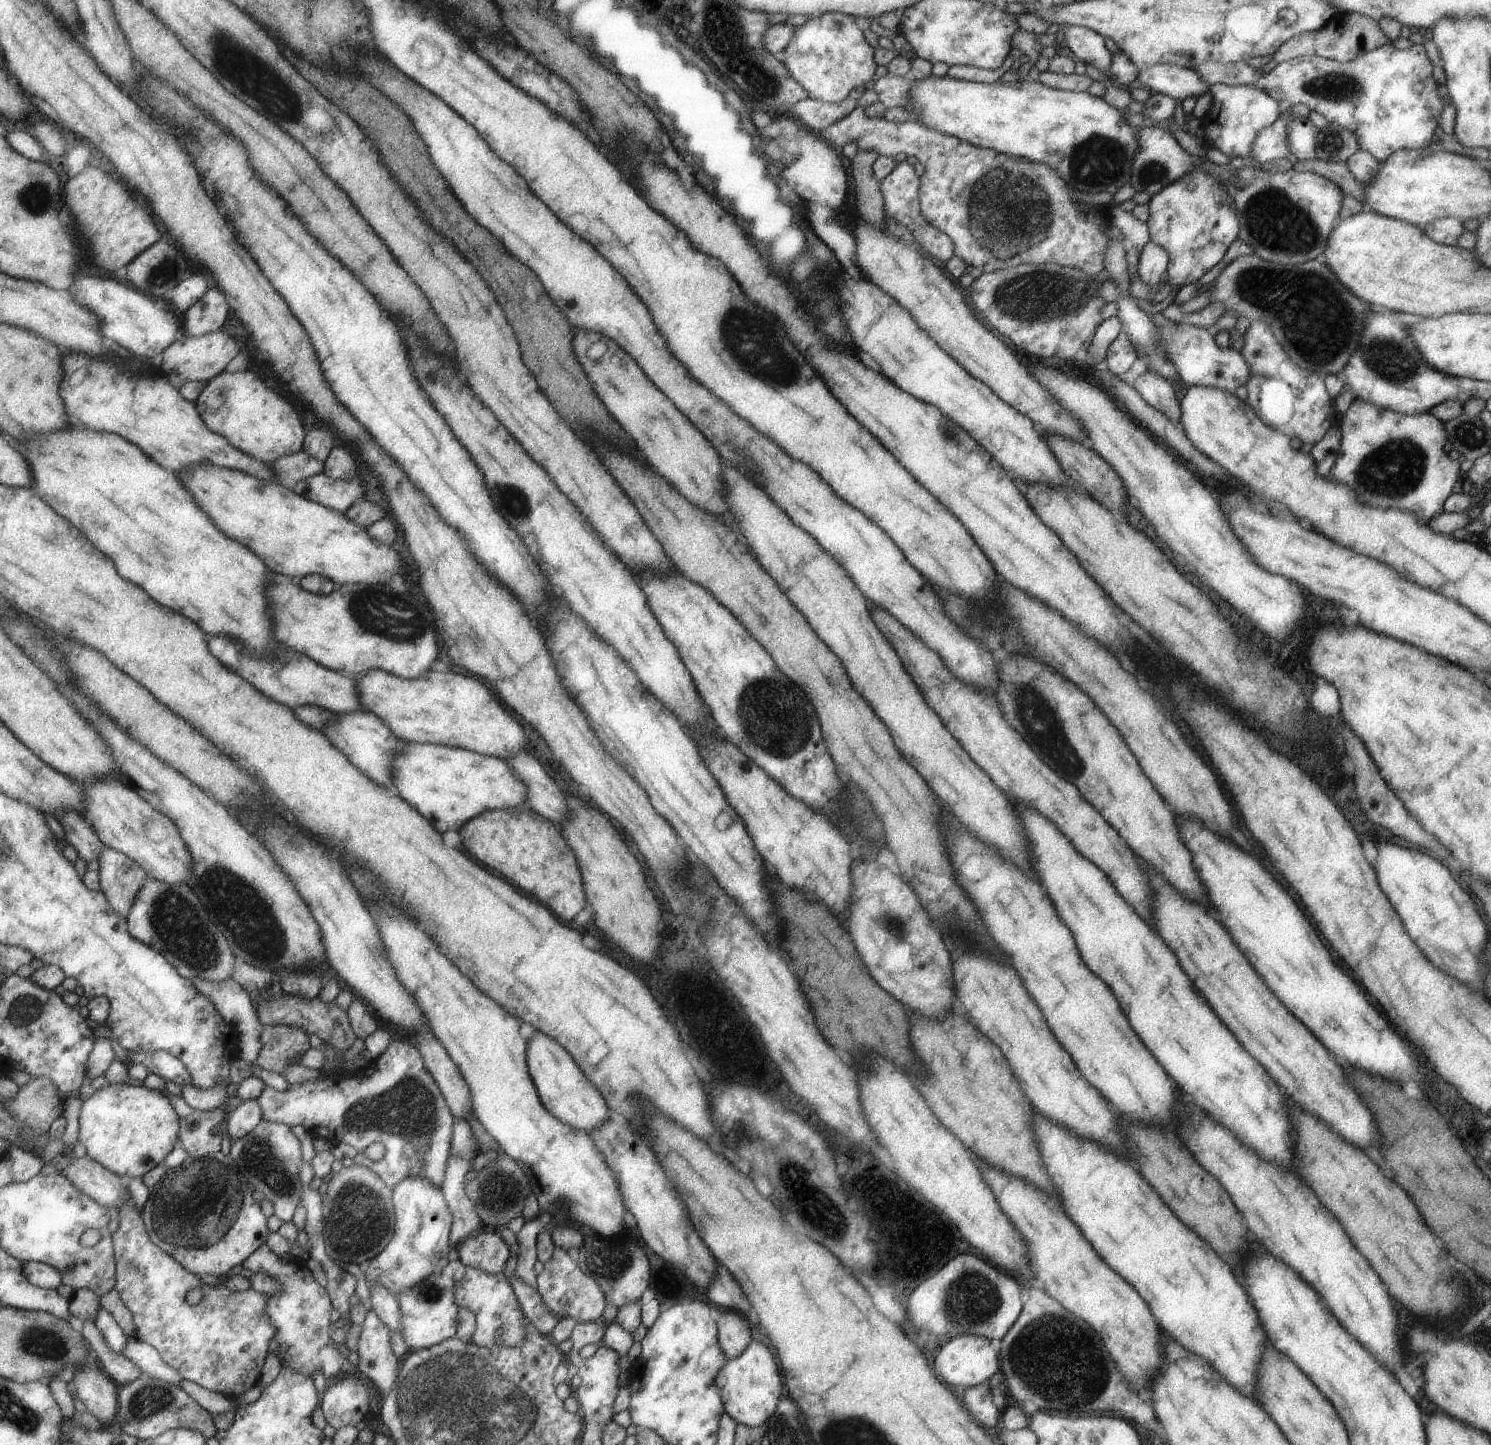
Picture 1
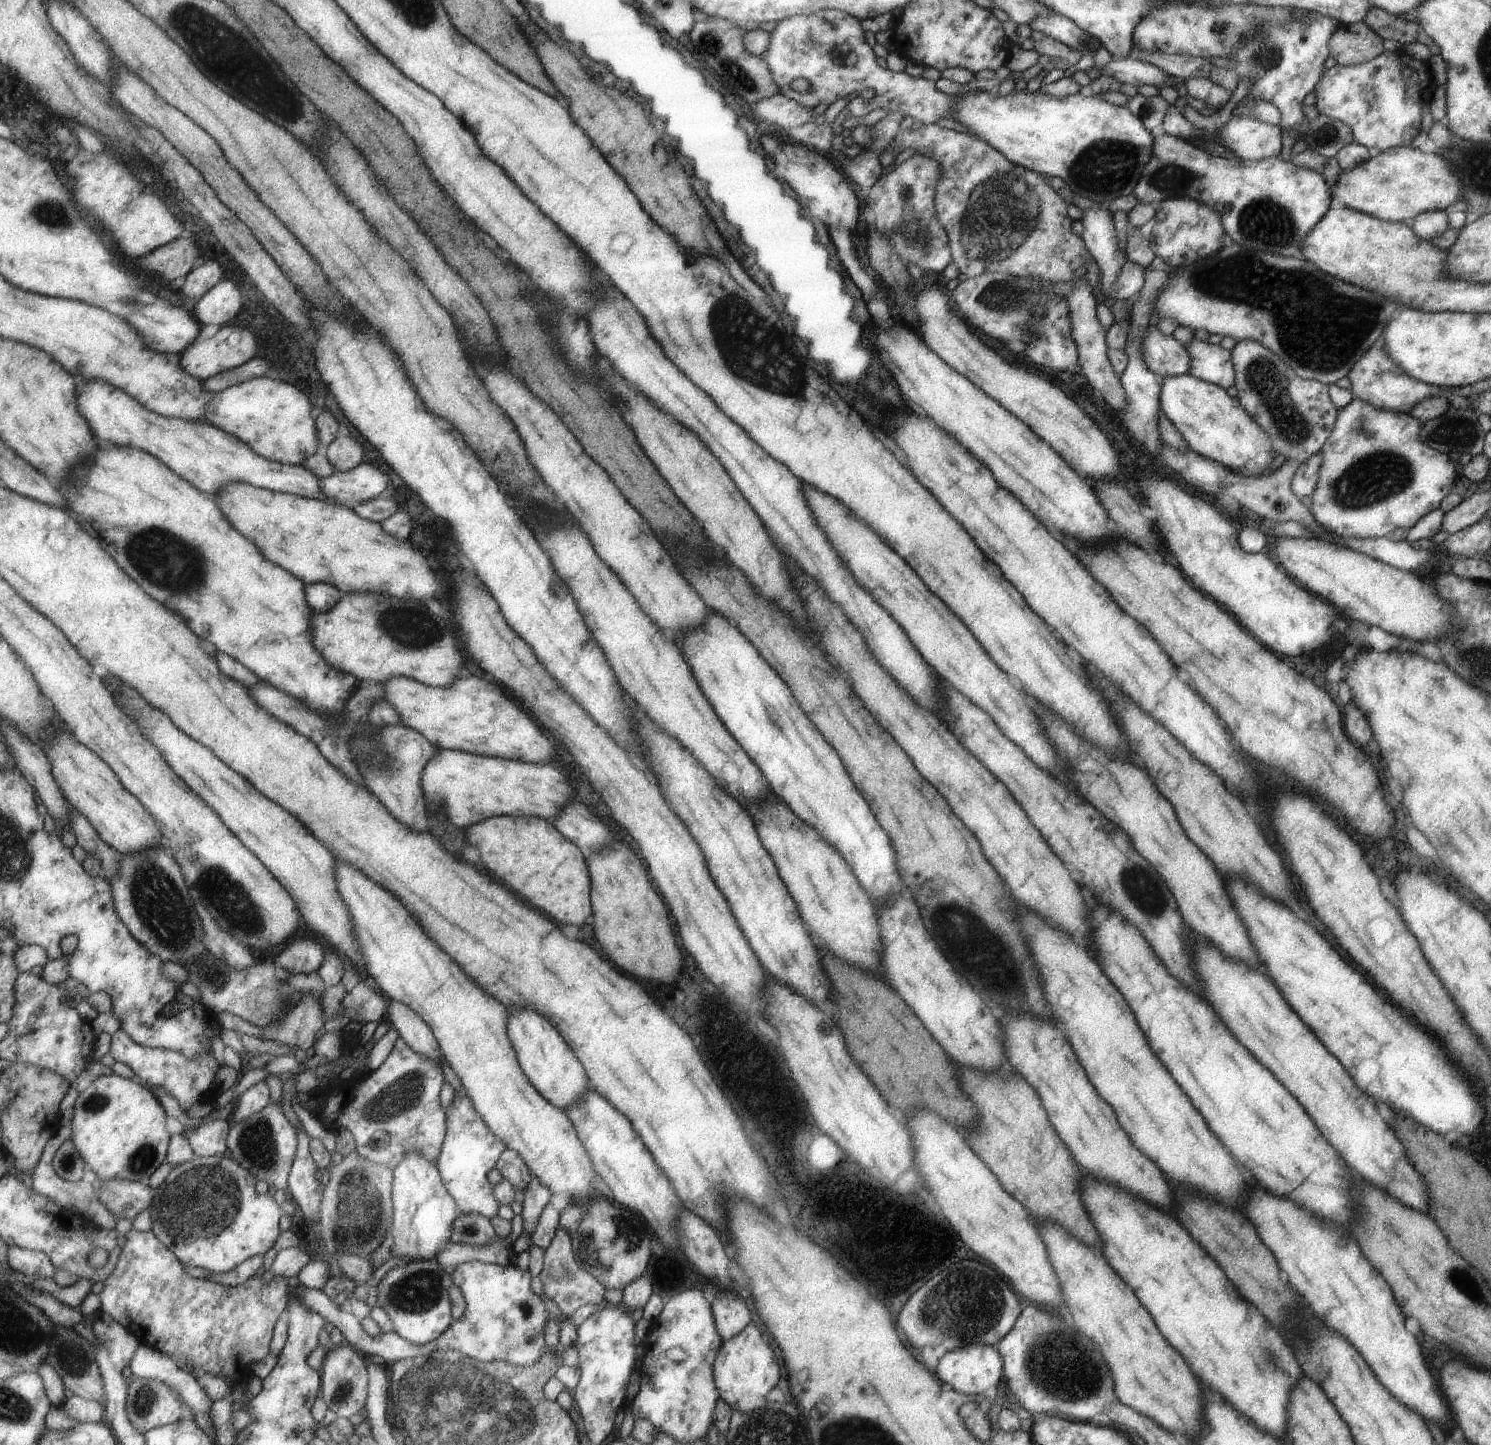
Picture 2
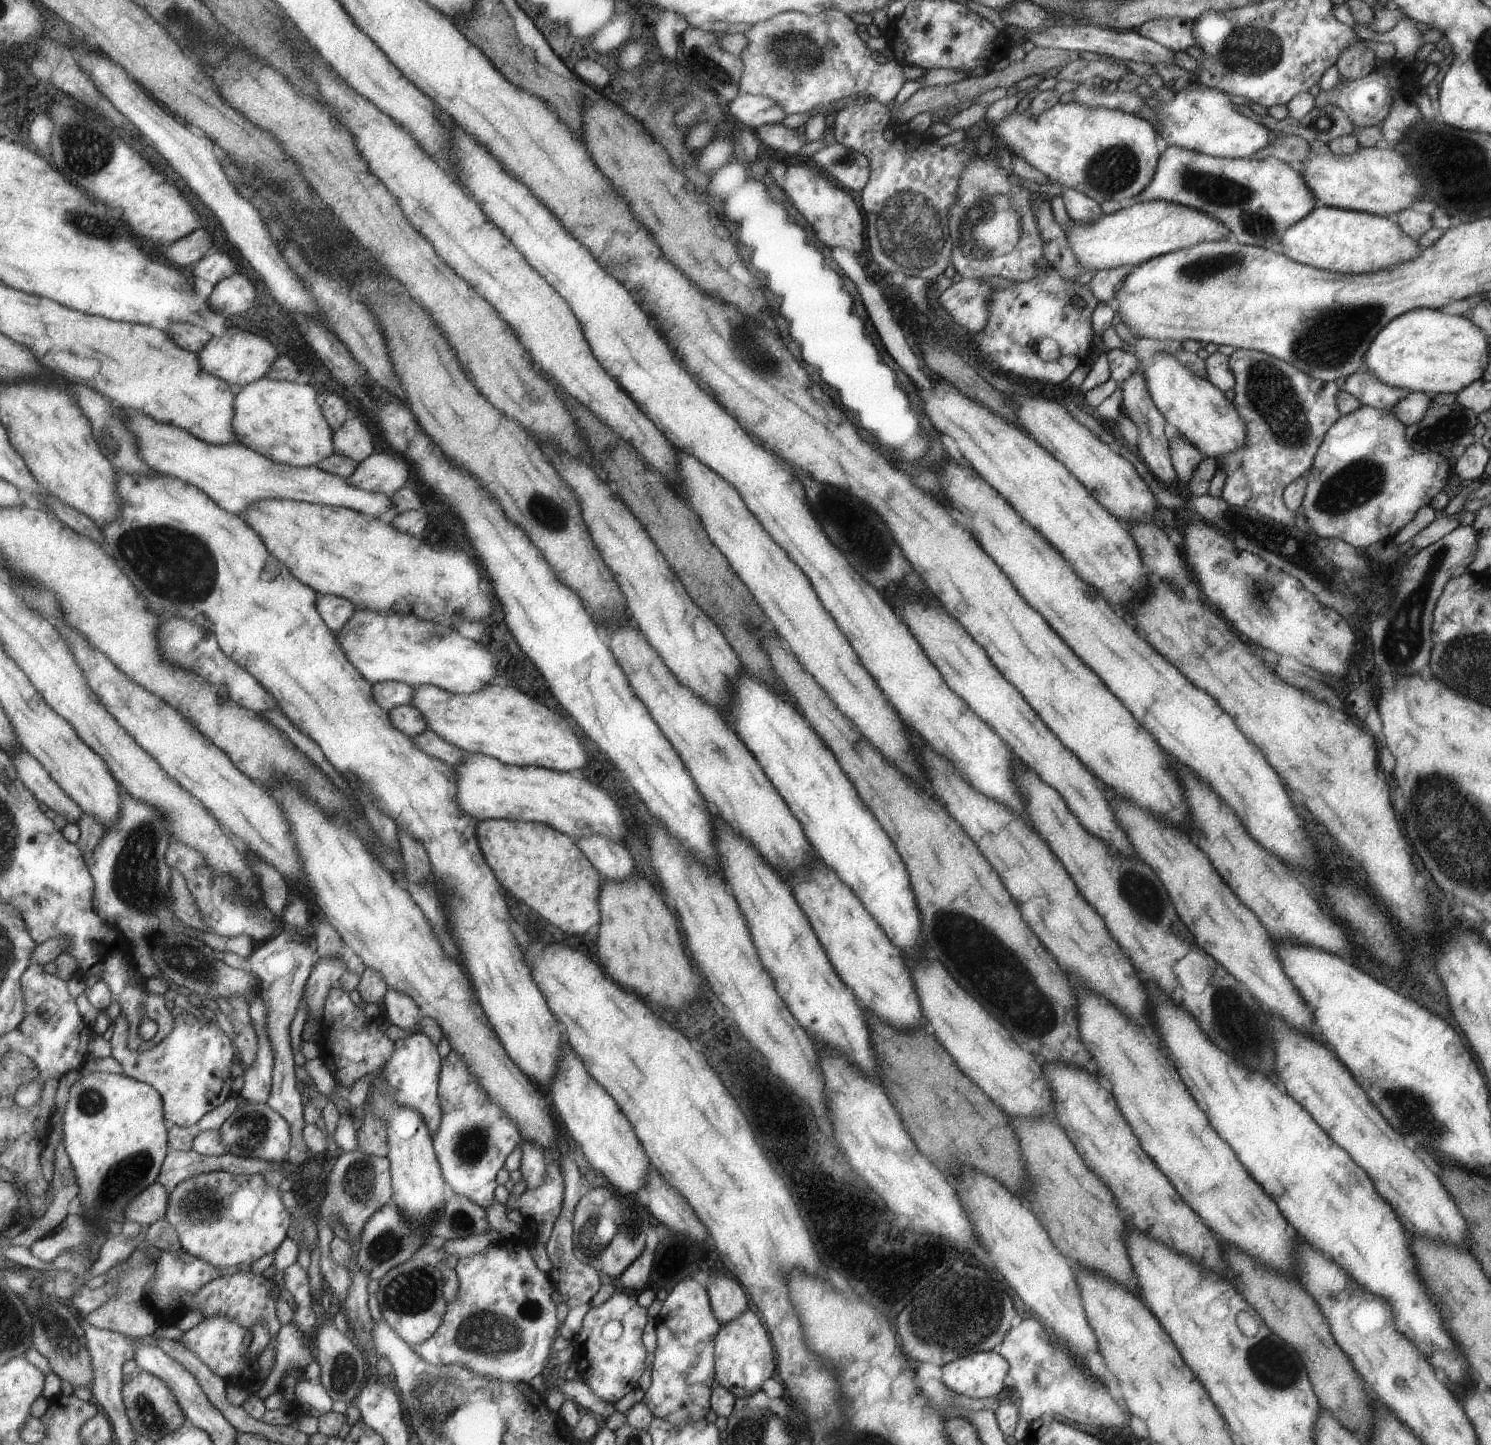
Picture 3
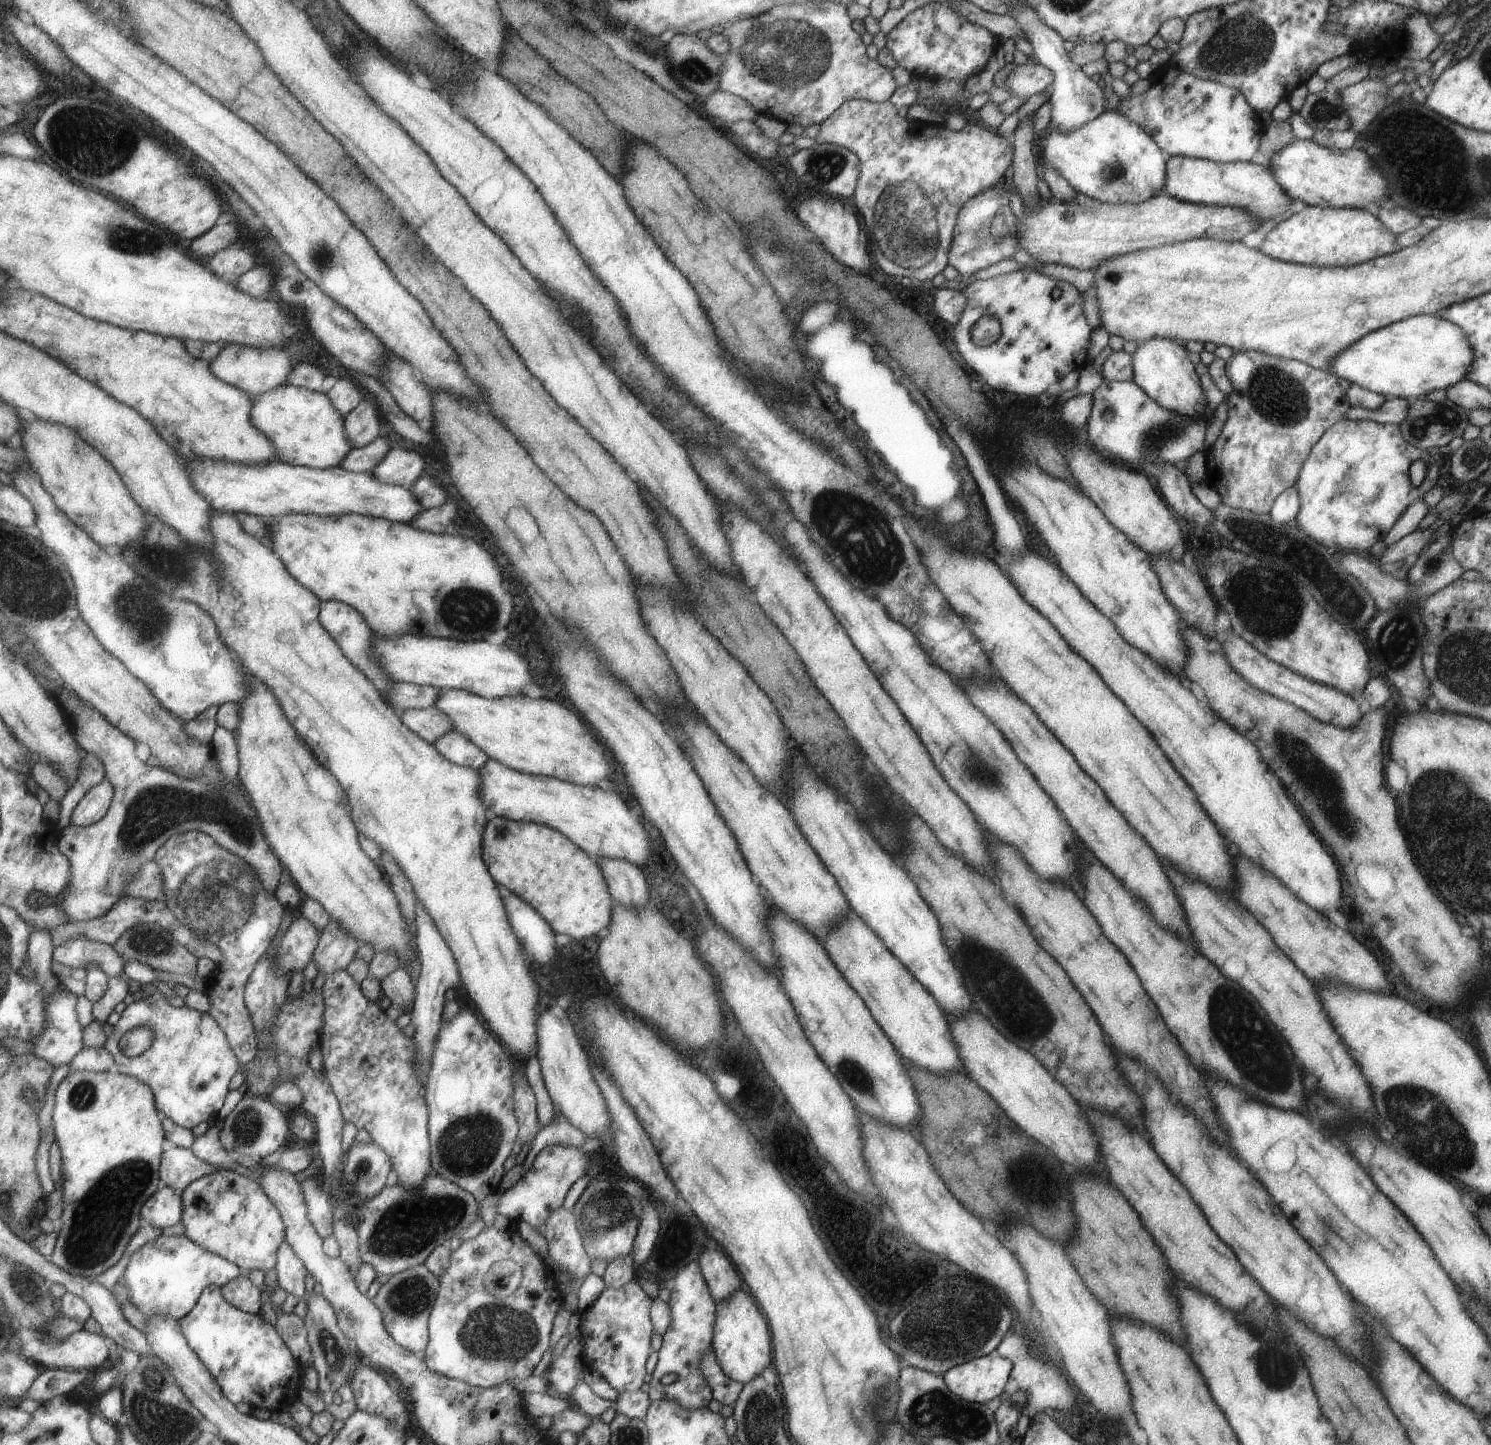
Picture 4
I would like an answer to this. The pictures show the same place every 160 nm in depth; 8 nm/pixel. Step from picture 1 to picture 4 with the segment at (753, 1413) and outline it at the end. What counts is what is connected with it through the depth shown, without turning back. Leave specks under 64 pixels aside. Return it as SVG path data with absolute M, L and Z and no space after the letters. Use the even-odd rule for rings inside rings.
M739 1288L727 1300L716 1302L715 1316L711 1350L728 1379L744 1385L759 1376L763 1368L772 1367L772 1344L766 1318L745 1288Z

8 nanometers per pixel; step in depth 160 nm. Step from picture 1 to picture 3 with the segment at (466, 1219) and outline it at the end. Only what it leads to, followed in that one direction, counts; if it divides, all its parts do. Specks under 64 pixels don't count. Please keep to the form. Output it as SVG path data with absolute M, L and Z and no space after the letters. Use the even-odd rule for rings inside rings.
M450 1050L447 1056L441 1059L437 1094L442 1117L438 1131L432 1135L432 1147L435 1149L436 1159L443 1170L443 1177L447 1182L449 1192L464 1196L475 1204L481 1205L481 1208L488 1209L495 1202L493 1199L493 1189L497 1186L495 1174L504 1166L505 1157L515 1145L522 1142L522 1138L512 1120L509 1120L509 1117L487 1098L476 1082L476 1078L468 1071L464 1060L456 1052Z

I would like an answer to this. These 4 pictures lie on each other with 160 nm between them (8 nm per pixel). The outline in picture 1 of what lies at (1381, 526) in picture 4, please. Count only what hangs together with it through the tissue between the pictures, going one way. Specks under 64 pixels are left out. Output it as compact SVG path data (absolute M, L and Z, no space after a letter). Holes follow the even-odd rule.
M1355 399L1341 416L1340 419L1340 431L1342 432L1340 438L1340 449L1335 462L1329 469L1327 474L1328 479L1335 479L1336 481L1345 483L1353 492L1357 494L1358 499L1365 504L1372 507L1379 508L1396 508L1405 509L1415 513L1415 516L1420 522L1427 523L1429 518L1435 514L1439 509L1442 508L1443 501L1452 493L1451 488L1453 484L1457 482L1459 478L1459 463L1451 460L1447 455L1447 449L1444 447L1447 440L1447 435L1443 426L1443 423L1431 413L1421 413L1418 415L1404 415L1389 409L1379 408L1374 404L1362 401L1361 399Z

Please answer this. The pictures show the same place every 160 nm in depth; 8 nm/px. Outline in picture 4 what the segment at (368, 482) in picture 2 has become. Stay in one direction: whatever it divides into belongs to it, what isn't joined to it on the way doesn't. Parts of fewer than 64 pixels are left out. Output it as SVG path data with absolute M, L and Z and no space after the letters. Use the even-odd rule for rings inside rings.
M393 447L371 470L384 485L401 485L411 490L421 476L423 460L415 450Z

